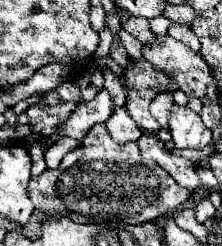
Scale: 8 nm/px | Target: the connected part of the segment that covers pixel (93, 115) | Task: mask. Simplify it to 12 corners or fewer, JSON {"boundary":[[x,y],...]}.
{"boundary":[[103,88],[79,104],[57,132],[83,140],[89,128],[105,122],[115,106]]}

